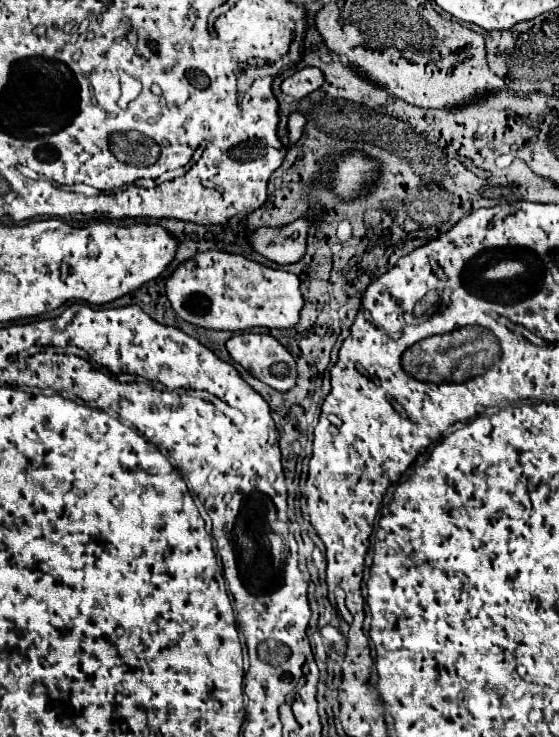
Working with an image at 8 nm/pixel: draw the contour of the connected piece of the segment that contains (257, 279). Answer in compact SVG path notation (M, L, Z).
M203 252L189 262L181 264L173 276L167 280L167 298L183 320L213 328L213 330L249 330L255 326L261 328L293 328L299 322L299 312L303 308L303 294L299 290L301 280L297 274L275 270L269 266L263 266L255 260L249 260L241 254L227 254L227 252Z

